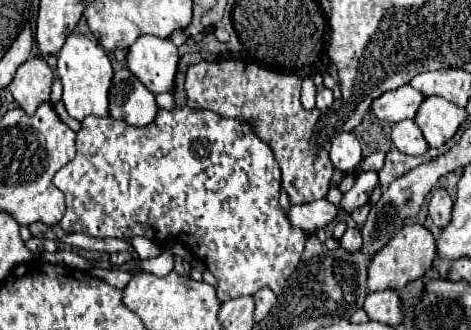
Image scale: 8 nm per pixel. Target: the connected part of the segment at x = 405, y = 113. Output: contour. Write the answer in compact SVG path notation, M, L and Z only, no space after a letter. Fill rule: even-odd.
M410 85L398 87L396 91L388 91L388 95L382 95L380 99L376 99L376 103L372 103L372 113L382 119L382 121L390 121L390 123L398 123L404 119L414 119L418 107L424 103L426 95L416 91Z

